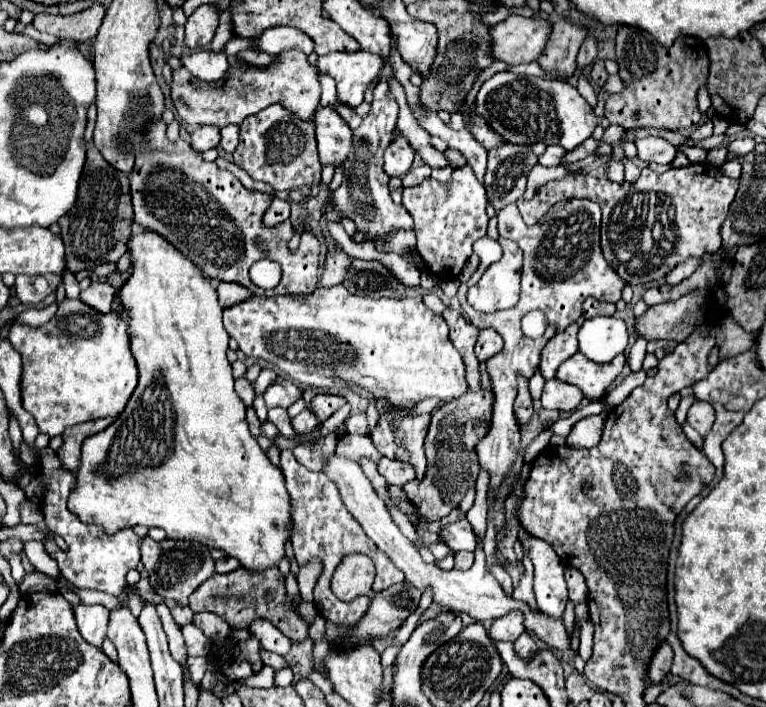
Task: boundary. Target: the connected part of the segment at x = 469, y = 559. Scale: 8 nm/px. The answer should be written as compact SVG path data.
M460 551L455 553L454 568L460 568L460 570L468 570L472 568L474 564L474 554L468 551Z

